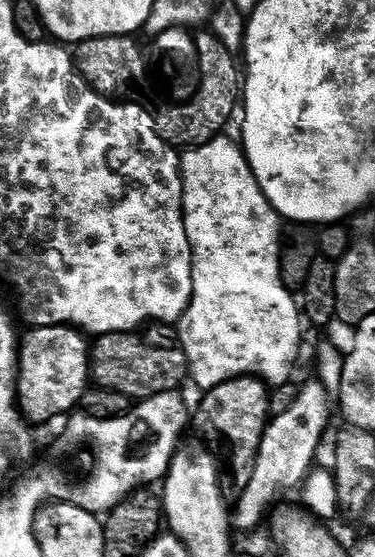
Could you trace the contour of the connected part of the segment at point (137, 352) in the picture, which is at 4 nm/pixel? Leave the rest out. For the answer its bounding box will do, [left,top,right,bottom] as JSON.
[91,325,187,401]

